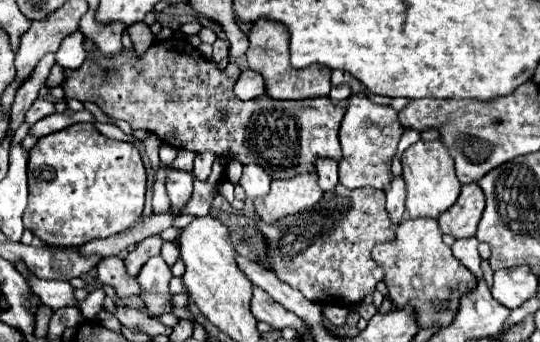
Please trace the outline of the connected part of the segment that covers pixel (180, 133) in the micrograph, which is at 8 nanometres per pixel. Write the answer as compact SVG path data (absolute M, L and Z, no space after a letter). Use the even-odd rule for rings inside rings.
M167 39L153 43L147 53L137 59L131 49L125 49L119 55L105 57L101 55L91 41L85 41L85 49L95 55L95 59L87 59L79 69L67 69L67 79L63 83L63 91L67 97L79 99L81 103L91 101L101 107L103 113L115 119L127 121L133 129L145 129L157 135L163 143L187 149L193 153L215 153L217 157L229 153L233 159L247 163L259 163L273 179L289 179L305 171L315 171L315 159L329 157L341 161L341 145L339 145L339 125L345 115L347 103L333 105L329 97L315 97L305 101L277 101L269 95L253 101L241 101L233 93L233 85L237 83L241 69L235 63L227 63L225 69L219 69L213 61L207 61L195 47L191 47L183 39ZM227 107L227 119L219 119L219 109Z

